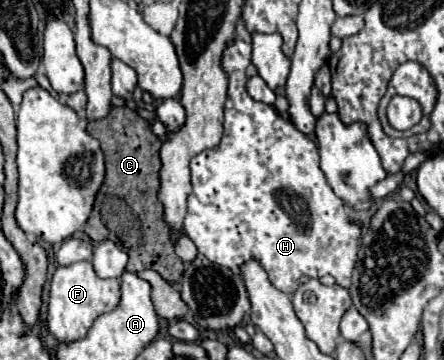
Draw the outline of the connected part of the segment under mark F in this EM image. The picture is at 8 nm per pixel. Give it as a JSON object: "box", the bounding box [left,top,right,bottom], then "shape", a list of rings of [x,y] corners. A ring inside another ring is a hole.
{"box":[47,262,121,344],"shape":[[[75,262],[71,266],[57,268],[51,280],[47,328],[61,344],[77,342],[77,338],[85,338],[95,318],[109,310],[115,310],[119,300],[121,300],[121,282],[115,278],[103,280],[95,276],[91,262]]]}

